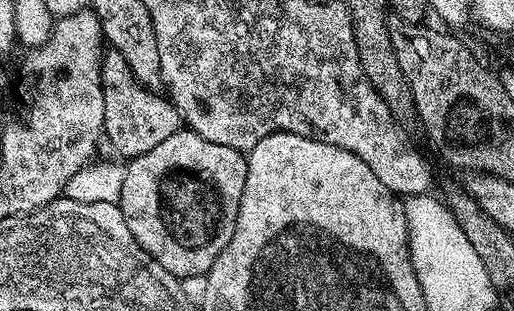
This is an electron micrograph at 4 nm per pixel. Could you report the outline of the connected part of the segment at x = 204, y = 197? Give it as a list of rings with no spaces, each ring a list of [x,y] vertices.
[[[180,130],[165,142],[145,150],[145,154],[130,157],[123,169],[125,182],[121,182],[119,209],[129,226],[129,234],[154,260],[161,262],[169,274],[184,278],[206,276],[213,262],[225,250],[237,222],[237,210],[241,206],[241,194],[245,190],[247,173],[246,155],[229,146],[209,142],[196,132]]]

